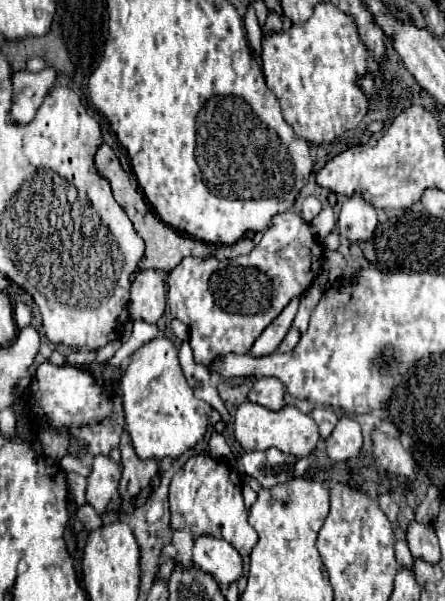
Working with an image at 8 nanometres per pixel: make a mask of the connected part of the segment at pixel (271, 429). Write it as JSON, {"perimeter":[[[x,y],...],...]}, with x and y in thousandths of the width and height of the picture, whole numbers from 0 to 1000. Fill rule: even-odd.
{"perimeter":[[[551,666],[546,672],[533,676],[524,719],[528,719],[528,732],[555,752],[600,749],[600,745],[618,742],[631,752],[658,755],[667,762],[694,759],[708,749],[712,735],[717,735],[717,715],[712,715],[712,705],[703,702],[703,696],[681,689],[663,676],[640,676],[640,679],[622,682],[622,686],[613,686],[613,682],[591,679],[587,672],[573,672],[573,669],[560,669],[560,666]]]}

